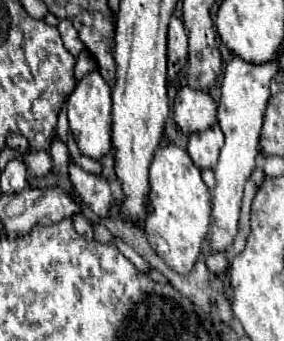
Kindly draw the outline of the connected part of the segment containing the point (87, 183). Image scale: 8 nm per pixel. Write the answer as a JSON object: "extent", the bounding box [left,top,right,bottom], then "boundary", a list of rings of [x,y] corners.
{"extent":[70,164,112,218],"boundary":[[[70,164],[70,180],[74,184],[76,194],[86,206],[94,210],[94,214],[98,214],[100,218],[108,218],[112,206],[112,192],[108,182],[102,176],[90,174],[74,164]]]}

